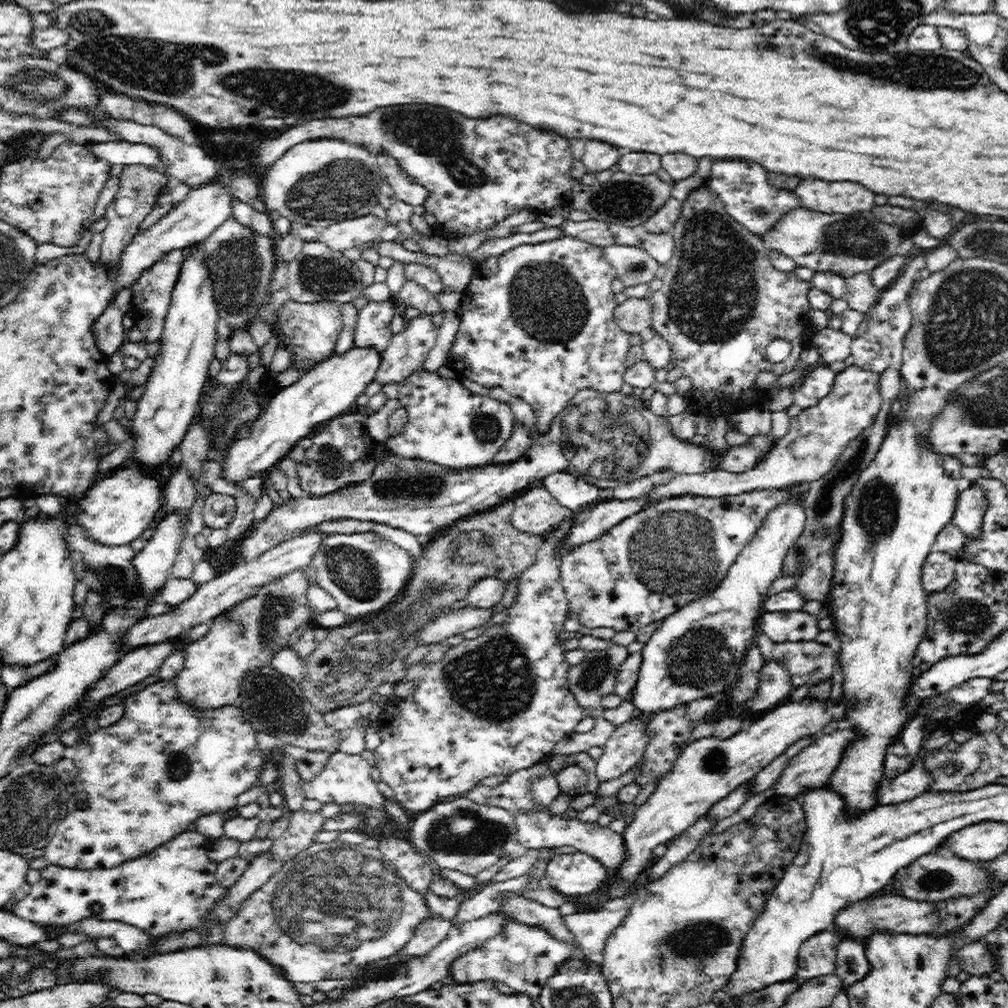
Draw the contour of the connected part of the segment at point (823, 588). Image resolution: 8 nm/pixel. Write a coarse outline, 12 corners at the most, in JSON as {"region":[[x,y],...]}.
{"region":[[821,555],[796,578],[806,600],[826,602],[834,558]]}

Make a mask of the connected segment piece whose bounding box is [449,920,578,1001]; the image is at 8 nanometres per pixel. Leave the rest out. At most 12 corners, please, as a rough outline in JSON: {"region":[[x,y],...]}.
{"region":[[508,920],[453,962],[451,983],[500,982],[536,1001],[577,950]]}

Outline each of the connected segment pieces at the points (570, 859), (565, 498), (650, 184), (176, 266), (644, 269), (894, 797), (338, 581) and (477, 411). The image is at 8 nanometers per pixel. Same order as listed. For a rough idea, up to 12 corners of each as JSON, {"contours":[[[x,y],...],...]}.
{"contours":[[[580,851],[552,855],[545,878],[570,899],[601,891],[604,864]],[[567,472],[544,478],[565,508],[580,512],[601,501],[598,488]],[[615,172],[572,209],[591,219],[641,226],[670,197],[658,175]],[[172,251],[133,285],[133,317],[158,341],[184,270]],[[638,245],[601,247],[626,287],[656,278],[660,263]],[[919,760],[881,783],[881,804],[900,804],[924,794],[931,776]],[[371,531],[324,537],[316,583],[348,619],[401,596],[408,552]],[[424,368],[401,382],[400,458],[490,465],[517,424],[509,403]]]}

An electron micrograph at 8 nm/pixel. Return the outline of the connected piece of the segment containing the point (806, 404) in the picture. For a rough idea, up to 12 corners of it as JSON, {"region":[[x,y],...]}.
{"region":[[828,365],[814,368],[793,392],[802,409],[829,394],[836,373]]}

